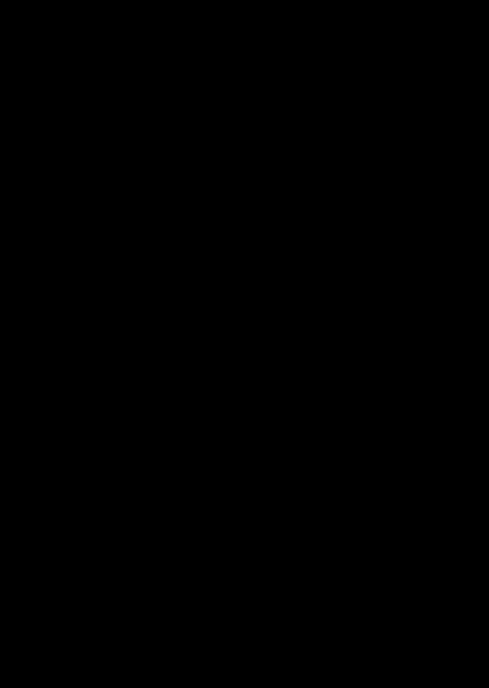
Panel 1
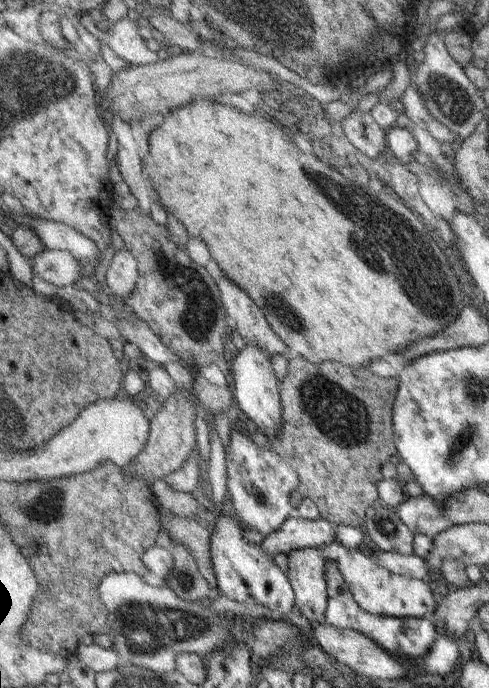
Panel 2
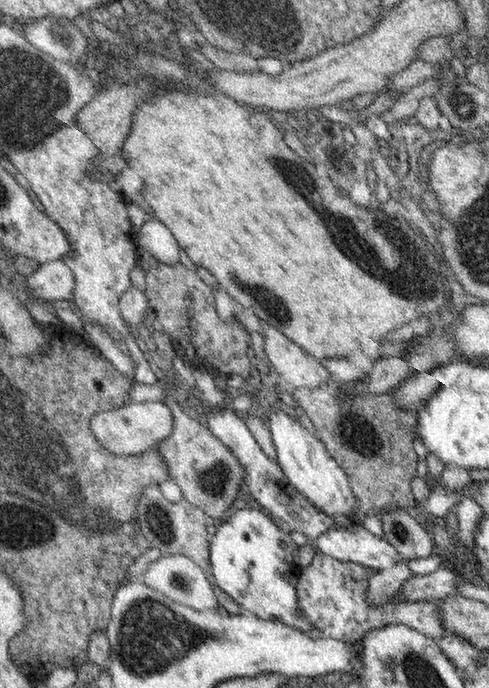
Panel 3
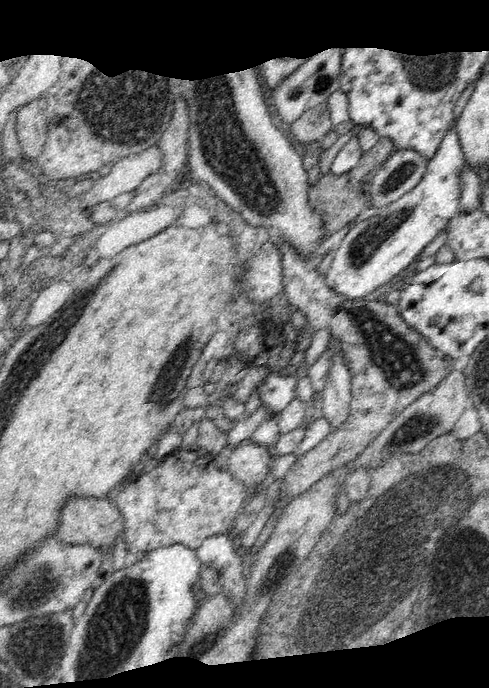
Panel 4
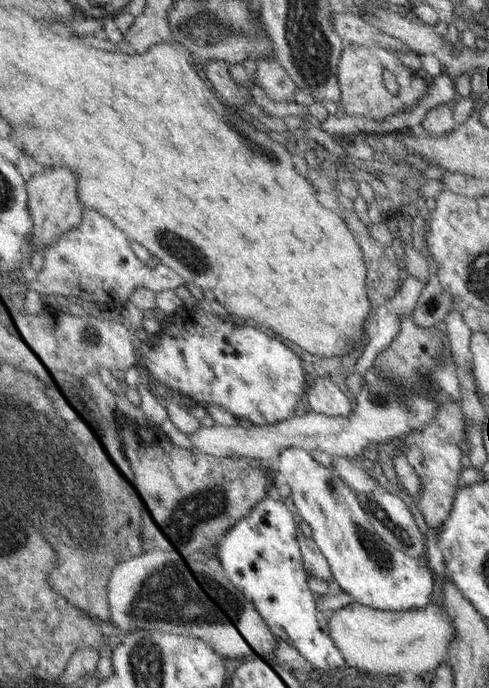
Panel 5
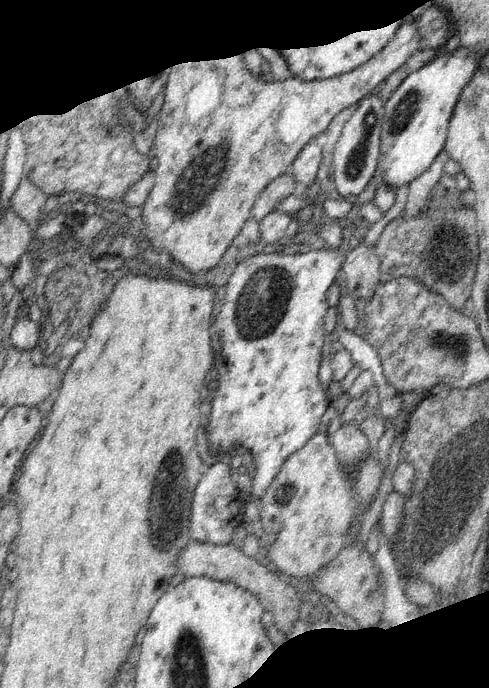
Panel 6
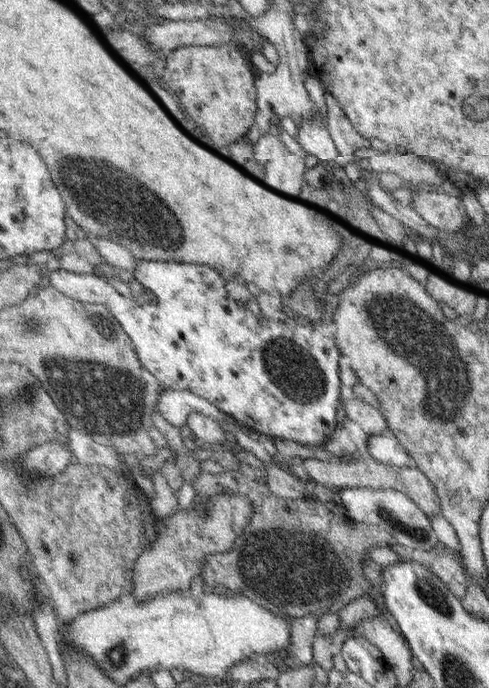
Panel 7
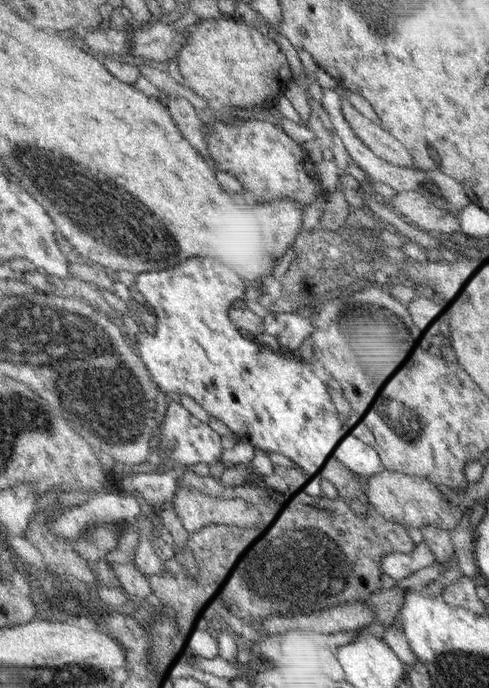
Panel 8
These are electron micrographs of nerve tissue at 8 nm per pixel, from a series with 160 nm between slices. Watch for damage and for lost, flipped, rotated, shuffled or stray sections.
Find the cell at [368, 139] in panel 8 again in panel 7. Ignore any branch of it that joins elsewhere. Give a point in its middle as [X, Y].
[409, 165]

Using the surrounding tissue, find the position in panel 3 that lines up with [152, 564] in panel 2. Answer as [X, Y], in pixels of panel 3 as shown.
[159, 568]

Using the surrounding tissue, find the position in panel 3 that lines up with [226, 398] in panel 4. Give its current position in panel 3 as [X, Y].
[198, 318]

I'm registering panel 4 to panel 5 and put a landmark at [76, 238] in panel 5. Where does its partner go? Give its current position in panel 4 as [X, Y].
[160, 516]

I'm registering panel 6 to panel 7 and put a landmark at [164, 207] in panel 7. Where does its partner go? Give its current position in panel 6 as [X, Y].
[157, 477]

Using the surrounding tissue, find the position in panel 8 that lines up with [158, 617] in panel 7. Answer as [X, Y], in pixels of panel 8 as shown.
[156, 626]

